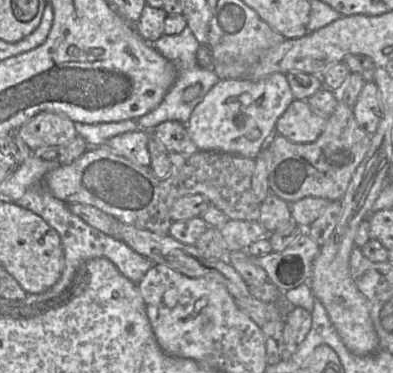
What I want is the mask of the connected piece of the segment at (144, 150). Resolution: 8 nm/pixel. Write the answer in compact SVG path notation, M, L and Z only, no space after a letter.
M137 130L108 139L102 147L109 148L115 154L123 156L130 161L140 164L150 164L148 142L151 137L150 130Z

